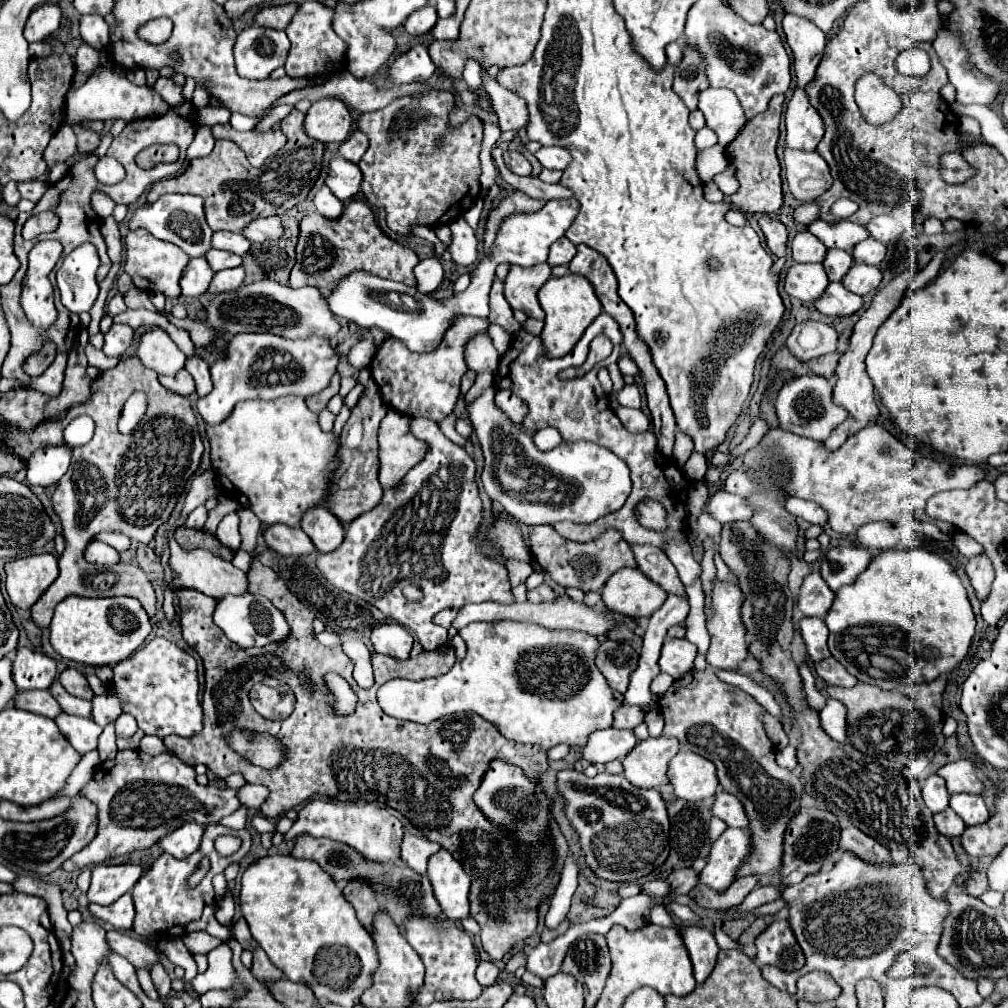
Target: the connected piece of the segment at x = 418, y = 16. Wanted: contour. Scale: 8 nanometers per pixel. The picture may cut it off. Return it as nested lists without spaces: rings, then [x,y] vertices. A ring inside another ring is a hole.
[[[426,5],[426,7],[414,11],[414,13],[406,19],[404,29],[406,29],[410,35],[414,35],[414,37],[422,37],[422,35],[426,35],[426,33],[436,25],[436,19],[438,19],[436,9],[434,9],[432,5]]]

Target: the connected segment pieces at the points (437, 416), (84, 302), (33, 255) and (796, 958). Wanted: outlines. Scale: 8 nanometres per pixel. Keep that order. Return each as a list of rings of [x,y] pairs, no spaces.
[[[454,317],[454,325],[446,329],[446,337],[442,337],[438,349],[432,349],[430,353],[414,353],[402,345],[398,339],[386,339],[370,365],[372,377],[376,379],[382,399],[388,407],[396,409],[402,415],[408,417],[428,417],[434,421],[444,419],[448,413],[452,413],[454,403],[460,395],[460,379],[466,373],[464,363],[464,343],[468,337],[476,331],[486,331],[488,321],[478,317]]]
[[[84,243],[64,257],[62,267],[56,273],[56,283],[62,295],[62,303],[72,313],[92,309],[98,297],[98,283],[94,279],[98,265],[98,253],[92,243]]]
[[[38,241],[28,253],[28,271],[22,289],[22,309],[26,317],[38,325],[48,327],[56,319],[54,293],[50,285],[50,271],[62,255],[60,241]]]
[[[778,919],[768,925],[756,939],[758,965],[776,965],[784,971],[794,971],[804,965],[802,949],[790,929],[788,919]]]

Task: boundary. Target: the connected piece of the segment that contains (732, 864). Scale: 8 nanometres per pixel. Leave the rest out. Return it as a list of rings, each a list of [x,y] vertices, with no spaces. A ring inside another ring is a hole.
[[[726,829],[712,845],[706,867],[698,873],[700,883],[724,891],[734,881],[736,869],[750,853],[750,835],[746,829]]]

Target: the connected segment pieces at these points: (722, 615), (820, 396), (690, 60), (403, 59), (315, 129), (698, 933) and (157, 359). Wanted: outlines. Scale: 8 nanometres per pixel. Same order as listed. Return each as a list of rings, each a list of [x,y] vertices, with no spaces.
[[[734,577],[730,579],[730,583],[714,581],[714,589],[712,589],[714,617],[706,623],[708,633],[712,637],[706,661],[714,669],[738,671],[738,663],[748,657],[748,645],[746,645],[746,637],[744,637],[746,635],[746,627],[742,625],[742,619],[740,619],[740,607],[742,607],[742,591],[738,587],[738,581]]]
[[[802,375],[786,383],[780,389],[774,405],[782,429],[802,437],[810,437],[814,441],[826,441],[826,437],[830,437],[830,433],[846,419],[846,411],[832,401],[830,381],[818,375]]]
[[[684,49],[684,59],[674,71],[674,93],[686,103],[690,111],[696,109],[698,105],[698,93],[708,87],[706,75],[704,75],[704,65],[702,59],[698,57],[696,51]]]
[[[418,41],[410,51],[396,55],[388,67],[388,77],[394,83],[428,81],[434,75],[434,63],[428,55],[428,41]]]
[[[320,99],[306,111],[306,135],[322,143],[342,143],[350,135],[352,115],[338,99]]]
[[[682,925],[680,933],[694,965],[694,977],[698,983],[704,983],[712,973],[716,965],[716,955],[720,951],[714,933],[700,925]]]
[[[158,327],[142,333],[136,357],[158,375],[176,375],[186,361],[186,355],[176,347],[170,335]]]

